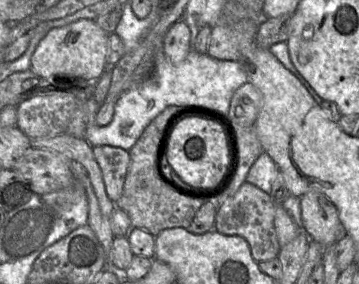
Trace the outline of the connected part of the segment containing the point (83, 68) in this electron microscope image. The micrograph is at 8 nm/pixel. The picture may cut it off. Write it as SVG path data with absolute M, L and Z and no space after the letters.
M80 19L68 25L53 28L37 46L30 69L58 88L67 87L67 85L72 85L70 87L74 88L85 83L94 85L109 66L107 64L108 36L109 34L97 25L96 20L91 19Z

